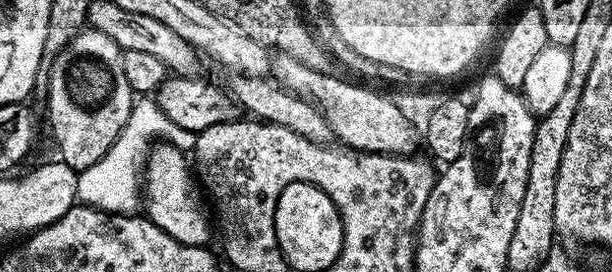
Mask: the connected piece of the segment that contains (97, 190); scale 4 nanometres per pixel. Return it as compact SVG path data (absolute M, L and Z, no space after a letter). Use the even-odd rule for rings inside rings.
M138 99L127 118L125 129L121 131L119 138L115 138L111 150L107 150L107 154L103 154L103 158L95 162L95 166L87 166L87 170L79 173L77 178L78 201L88 204L90 208L100 208L102 212L136 213L143 196L143 169L146 159L151 151L151 145L162 138L185 150L192 149L194 141L190 132L175 126L175 122L171 122L171 118L163 114L156 99Z

